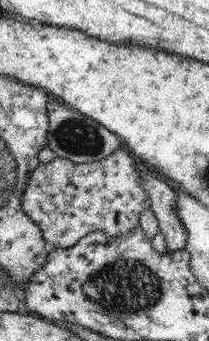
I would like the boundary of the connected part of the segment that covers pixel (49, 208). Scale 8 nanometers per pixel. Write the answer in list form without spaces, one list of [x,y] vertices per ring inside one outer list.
[[[121,149],[90,163],[54,158],[37,167],[30,175],[23,204],[30,219],[40,225],[52,247],[68,249],[93,232],[124,238],[136,230],[142,213],[150,209],[150,196],[140,180],[132,157]]]

